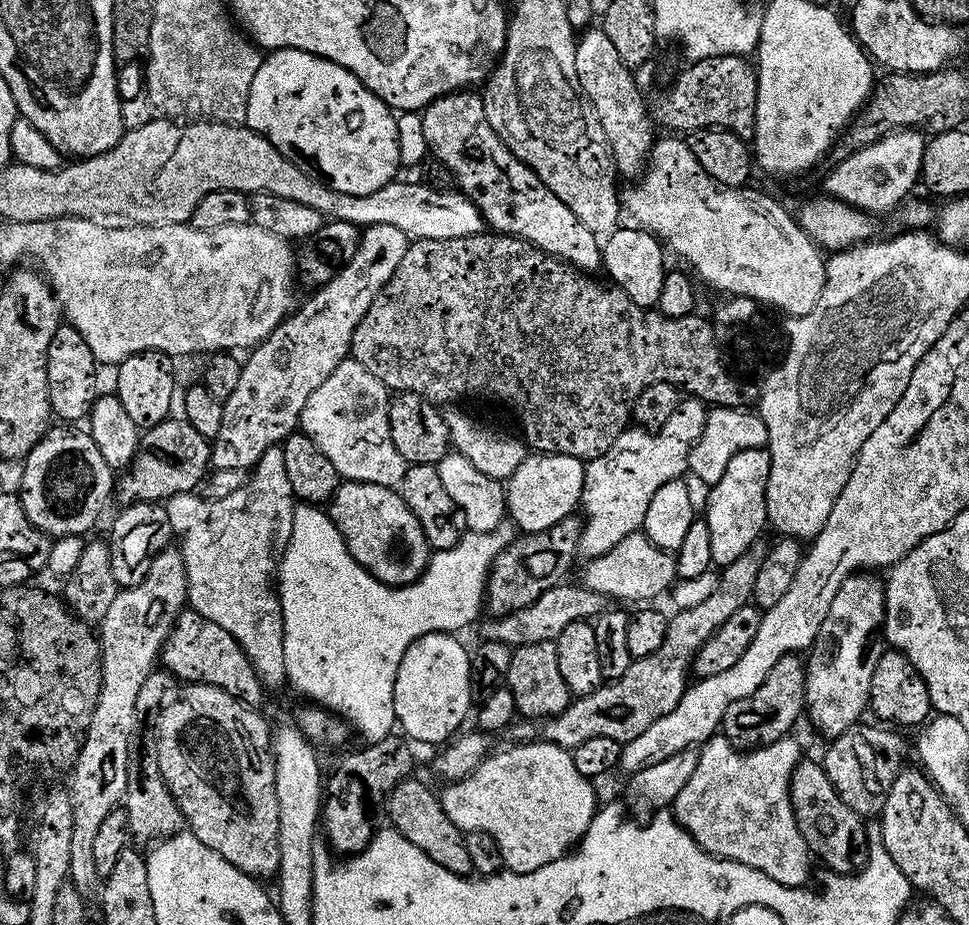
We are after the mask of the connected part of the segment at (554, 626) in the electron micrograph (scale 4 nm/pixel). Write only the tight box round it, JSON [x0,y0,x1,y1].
[480,582,606,648]

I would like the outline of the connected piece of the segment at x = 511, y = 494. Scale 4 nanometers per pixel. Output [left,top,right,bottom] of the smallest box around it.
[506,455,584,533]

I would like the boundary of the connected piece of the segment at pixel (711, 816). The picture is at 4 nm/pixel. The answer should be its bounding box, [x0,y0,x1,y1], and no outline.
[670,734,814,888]

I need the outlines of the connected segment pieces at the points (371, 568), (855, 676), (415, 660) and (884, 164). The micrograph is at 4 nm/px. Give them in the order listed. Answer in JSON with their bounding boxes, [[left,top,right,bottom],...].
[[326,480,430,588],[806,570,886,738],[394,632,473,745],[823,128,926,208]]

